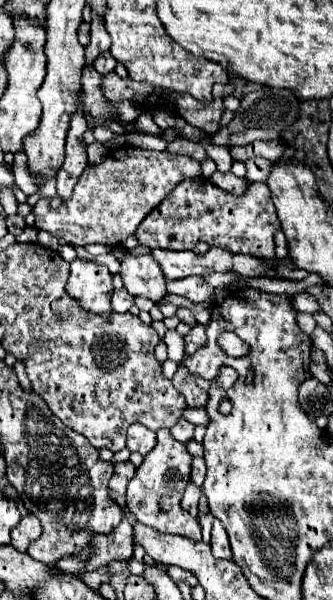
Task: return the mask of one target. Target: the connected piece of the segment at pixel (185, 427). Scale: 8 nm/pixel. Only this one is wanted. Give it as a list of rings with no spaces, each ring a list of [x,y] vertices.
[[[181,418],[181,422],[177,422],[177,426],[171,428],[171,434],[173,434],[173,438],[177,438],[179,442],[187,442],[187,440],[193,438],[193,428],[195,428],[195,426],[193,426],[191,422],[187,422],[187,420]]]

